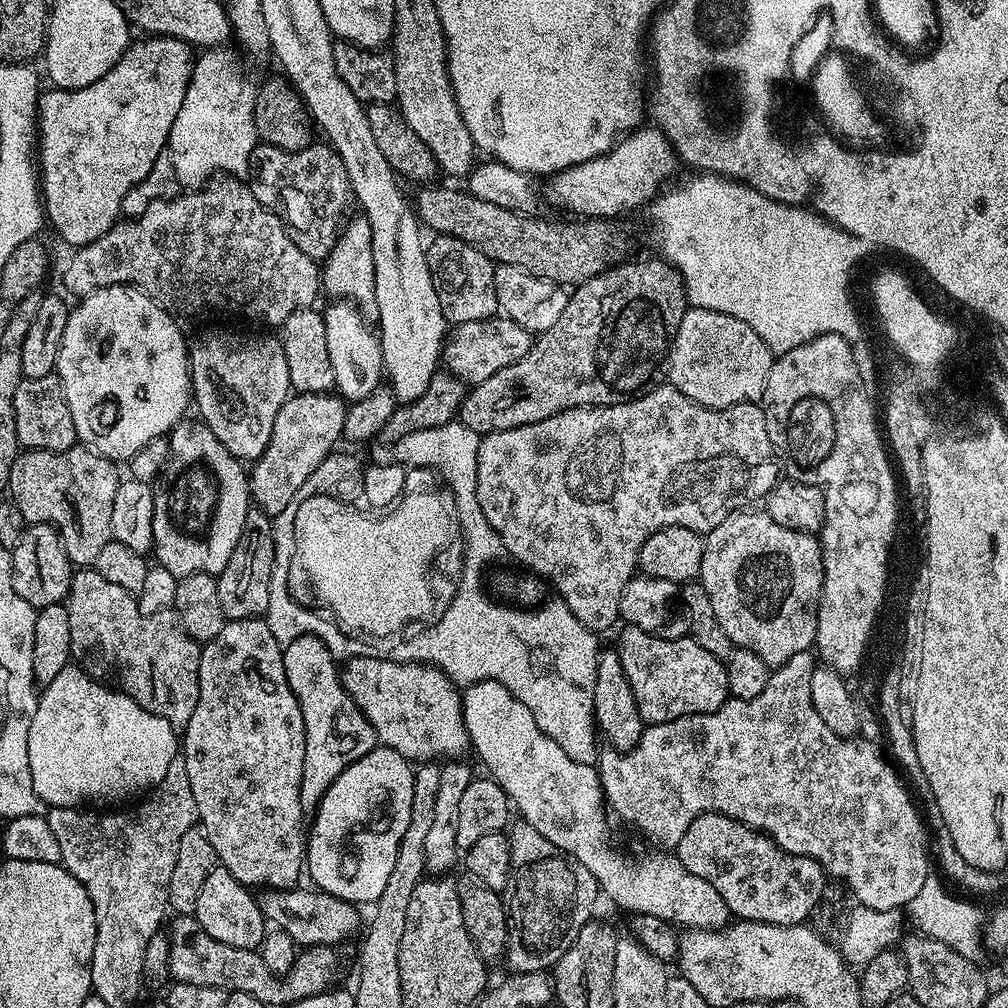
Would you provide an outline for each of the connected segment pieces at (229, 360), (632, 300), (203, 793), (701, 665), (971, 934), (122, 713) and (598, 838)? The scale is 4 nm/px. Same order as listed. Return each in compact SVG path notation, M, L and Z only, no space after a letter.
M208 332L188 349L188 370L192 374L192 396L199 419L212 431L214 438L241 462L254 462L266 450L274 430L274 418L288 401L292 383L286 366L286 354L279 335L251 336L248 332Z
M632 258L623 264L617 264L614 268L607 268L606 271L598 274L594 278L583 280L580 284L575 285L575 287L571 289L568 301L566 302L566 310L562 310L562 315L558 317L558 322L554 322L554 326L550 326L550 330L539 333L539 335L533 339L532 349L529 350L522 359L514 362L510 366L506 366L506 370L498 370L498 374L486 378L486 382L471 385L471 387L465 391L464 401L458 413L458 420L468 426L470 430L481 434L501 432L502 430L514 430L518 426L542 422L554 414L566 411L567 408L625 404L631 400L637 400L640 396L652 392L655 388L661 387L666 380L668 355L672 349L672 340L678 334L678 326L682 322L682 318L685 312L688 311L690 305L688 303L688 295L684 289L682 274L673 264L669 264L667 260L663 258L655 259L656 260L635 260L635 258Z
M263 619L227 621L222 634L218 634L218 638L207 641L200 649L200 665L198 666L198 686L200 689L198 690L198 706L194 706L194 717L220 716L221 722L224 723L224 729L221 730L220 736L214 737L213 740L208 736L202 737L201 740L192 736L185 744L184 741L182 744L186 774L190 774L190 790L194 790L198 824L209 838L216 838L212 845L216 851L217 861L222 865L210 870L206 883L198 894L194 915L202 926L202 930L206 930L206 934L210 934L210 938L218 938L218 942L226 942L226 946L234 946L235 948L259 949L266 933L266 921L260 912L260 907L256 904L255 895L251 891L248 893L240 884L260 884L256 886L263 886L264 888L290 888L301 883L302 873L306 868L306 813L302 810L302 802L300 801L302 762L306 758L306 730L304 729L302 710L298 706L298 698L294 698L294 694L286 682L286 666L282 666L283 657L282 645L274 638L270 626Z
M624 626L619 632L614 651L622 658L622 670L626 670L630 690L634 690L638 702L638 714L642 714L645 725L670 722L690 714L710 714L730 699L725 661L714 658L710 650L702 650L696 640L665 640L663 636L638 630L638 626Z
M929 874L926 882L922 882L922 890L918 890L918 894L914 894L914 898L910 898L910 902L906 905L907 923L911 927L913 924L916 927L913 929L919 935L934 938L938 942L942 942L942 946L950 946L950 950L962 954L962 958L979 961L980 955L986 952L984 942L985 913L980 913L978 905L951 896L944 889L943 883L945 884L945 881L939 875Z
M69 666L60 671L54 682L43 685L39 693L28 735L30 778L38 798L53 808L96 806L92 804L120 806L123 800L147 793L166 778L166 766L170 766L178 754L176 736L177 729L166 722L166 718L150 714L150 710L138 706L134 698L93 678L83 667Z
M483 680L467 685L463 689L464 721L468 731L468 743L471 751L476 751L478 759L484 763L484 768L491 779L502 786L502 790L514 805L517 813L521 812L523 823L534 826L546 842L554 842L554 846L562 849L567 856L573 856L590 874L594 874L599 891L604 892L620 908L626 908L631 914L656 916L659 920L667 920L673 926L684 930L693 928L721 929L729 923L730 913L726 902L722 902L722 894L710 886L710 882L698 878L698 874L690 874L686 866L675 854L668 850L648 850L645 856L624 857L620 852L612 852L608 845L608 820L604 791L600 785L599 771L593 765L574 762L554 738L550 738L534 722L534 714L502 686L502 682Z

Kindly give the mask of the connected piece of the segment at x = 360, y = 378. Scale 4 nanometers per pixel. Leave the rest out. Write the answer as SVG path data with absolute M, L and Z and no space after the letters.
M336 298L331 303L332 305L328 309L323 309L322 315L326 322L326 347L330 350L330 362L334 366L335 391L345 401L362 400L373 394L374 390L382 384L386 376L380 337L374 331L373 325L372 328L368 325L369 317L353 301Z

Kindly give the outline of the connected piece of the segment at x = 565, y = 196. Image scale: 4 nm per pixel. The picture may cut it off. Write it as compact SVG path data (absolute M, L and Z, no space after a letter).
M644 126L625 135L604 155L555 173L549 179L552 181L548 184L548 200L577 212L580 218L616 218L619 212L643 209L651 204L665 187L663 184L675 174L676 164L676 149L667 136L655 126Z

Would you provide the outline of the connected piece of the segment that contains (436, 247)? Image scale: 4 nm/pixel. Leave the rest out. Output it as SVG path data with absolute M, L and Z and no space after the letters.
M436 234L431 238L433 240L430 240L426 248L428 265L445 321L455 326L462 322L489 320L497 315L500 303L494 290L494 261L486 258L486 254L482 254L474 245L453 236Z

